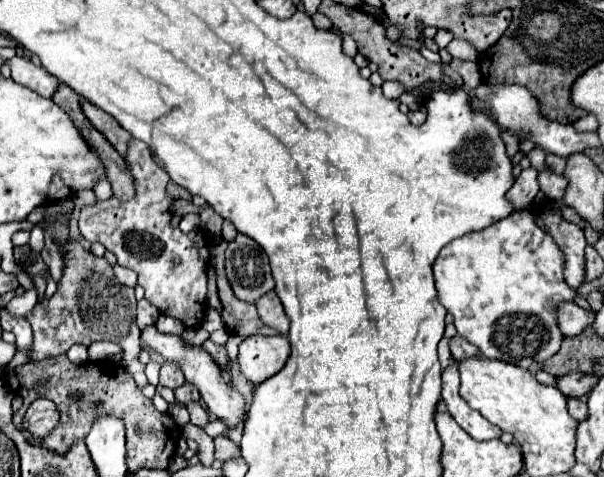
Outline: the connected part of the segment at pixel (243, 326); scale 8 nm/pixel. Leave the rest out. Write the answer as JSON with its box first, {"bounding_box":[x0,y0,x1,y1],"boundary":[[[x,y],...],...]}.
{"bounding_box":[211,240,280,336],"boundary":[[[218,240],[211,250],[211,263],[216,269],[216,280],[218,287],[218,296],[222,302],[222,322],[230,334],[236,336],[252,336],[252,334],[280,334],[278,330],[268,328],[262,324],[260,316],[256,314],[254,304],[242,302],[234,298],[230,284],[226,282],[225,273],[225,250],[226,240]]]}

